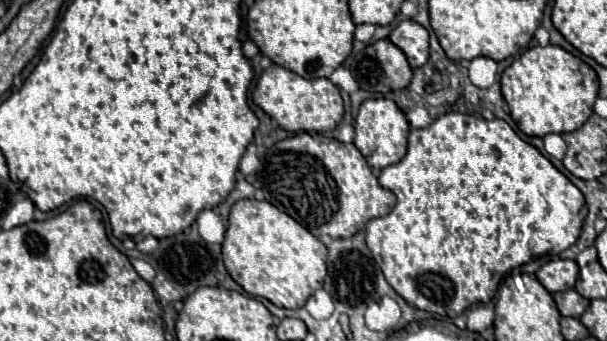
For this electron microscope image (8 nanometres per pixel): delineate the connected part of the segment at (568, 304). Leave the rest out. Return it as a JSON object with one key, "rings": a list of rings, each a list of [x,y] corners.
{"rings":[[[565,290],[565,292],[555,292],[553,300],[561,312],[561,316],[571,316],[571,318],[579,318],[585,308],[589,306],[589,300],[585,300],[581,294],[577,294],[575,290]]]}

